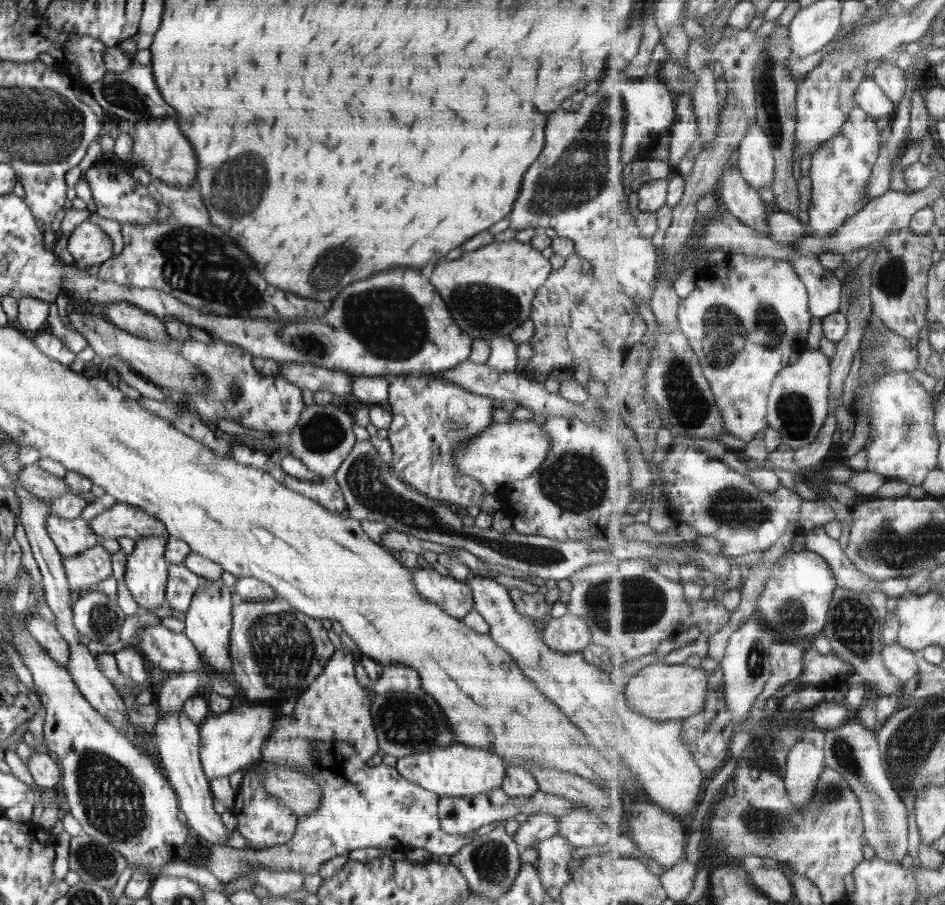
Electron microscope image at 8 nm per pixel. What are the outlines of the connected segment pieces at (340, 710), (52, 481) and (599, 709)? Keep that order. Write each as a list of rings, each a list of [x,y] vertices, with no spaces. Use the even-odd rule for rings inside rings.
[[[344,645],[344,648],[338,648],[335,650],[334,654],[332,654],[332,658],[328,660],[326,666],[324,666],[324,670],[318,678],[314,679],[314,682],[302,692],[302,694],[298,695],[298,698],[295,699],[294,704],[294,712],[290,715],[282,715],[280,719],[277,720],[277,725],[273,726],[269,737],[264,741],[264,744],[261,748],[261,753],[263,760],[270,763],[276,763],[280,766],[292,765],[295,766],[298,772],[305,774],[308,778],[312,778],[315,783],[318,783],[322,788],[323,799],[321,802],[321,806],[317,808],[314,812],[310,814],[304,814],[298,816],[297,819],[297,827],[295,830],[295,835],[285,842],[284,844],[276,845],[274,848],[270,849],[236,849],[234,847],[230,847],[228,844],[226,846],[222,845],[211,845],[209,846],[209,859],[207,862],[207,868],[218,880],[221,880],[224,883],[229,883],[232,881],[236,881],[238,877],[244,877],[248,875],[248,872],[251,870],[255,870],[255,868],[259,868],[259,866],[264,866],[268,869],[274,869],[276,871],[292,871],[297,873],[302,873],[303,875],[307,874],[317,874],[318,870],[320,870],[320,866],[325,862],[328,862],[331,858],[335,858],[336,856],[349,855],[352,850],[356,850],[356,848],[387,848],[387,849],[395,849],[395,850],[403,850],[406,851],[411,848],[426,848],[428,852],[432,855],[441,856],[443,854],[452,856],[455,852],[458,852],[460,848],[462,848],[465,844],[468,844],[472,839],[476,837],[470,838],[465,837],[464,834],[448,834],[444,832],[440,828],[440,821],[438,818],[438,807],[439,807],[439,796],[434,794],[434,792],[430,792],[428,790],[424,790],[420,785],[414,784],[412,782],[408,782],[405,777],[402,777],[396,770],[381,768],[378,766],[368,766],[366,764],[367,761],[371,760],[372,757],[376,754],[380,754],[379,744],[376,738],[376,732],[374,732],[374,725],[372,722],[372,715],[370,715],[370,708],[372,708],[372,699],[370,696],[370,690],[368,684],[360,684],[358,679],[356,679],[356,670],[355,670],[355,660],[353,659],[353,654],[351,653],[350,648],[347,648]],[[310,743],[314,748],[318,748],[318,752],[320,752],[319,758],[315,759],[311,756],[310,751]]]
[[[37,463],[25,465],[17,478],[19,478],[21,486],[38,498],[53,499],[71,492],[65,480],[44,471]]]
[[[471,575],[467,581],[474,594],[473,606],[489,625],[492,640],[508,652],[524,670],[524,676],[532,676],[536,688],[584,732],[589,745],[604,758],[622,756],[658,805],[687,821],[693,817],[703,800],[707,773],[684,740],[683,719],[658,720],[634,711],[628,701],[628,678],[633,669],[602,671],[588,663],[582,653],[564,655],[552,651],[542,641],[543,624],[516,612],[509,590],[494,577]]]

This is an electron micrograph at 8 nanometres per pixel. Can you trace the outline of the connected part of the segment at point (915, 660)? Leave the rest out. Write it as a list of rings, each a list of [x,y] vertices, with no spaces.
[[[899,642],[894,645],[885,645],[886,666],[904,683],[904,686],[912,678],[921,675],[920,655],[921,653]]]

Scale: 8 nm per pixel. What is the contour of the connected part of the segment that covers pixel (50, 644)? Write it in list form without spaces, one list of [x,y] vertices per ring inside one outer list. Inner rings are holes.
[[[33,614],[27,617],[26,625],[28,631],[32,634],[32,638],[40,643],[40,648],[44,648],[44,652],[58,662],[60,666],[64,666],[68,670],[68,662],[70,662],[70,647],[68,643],[62,639],[60,633],[52,622],[46,622],[39,614]]]

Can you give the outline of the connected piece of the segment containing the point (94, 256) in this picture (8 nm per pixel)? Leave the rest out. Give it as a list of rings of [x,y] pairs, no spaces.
[[[89,220],[70,233],[67,248],[75,260],[74,266],[82,270],[94,265],[102,266],[113,255],[110,237]]]

